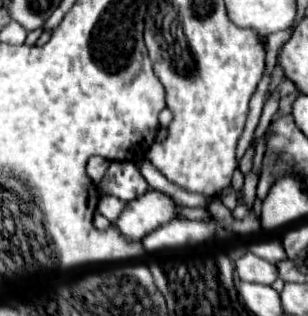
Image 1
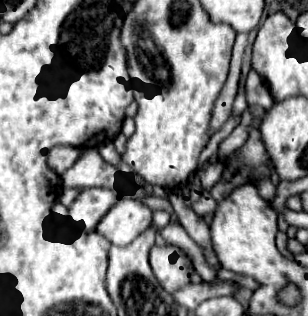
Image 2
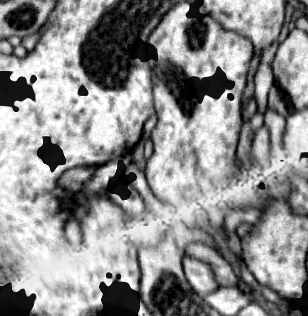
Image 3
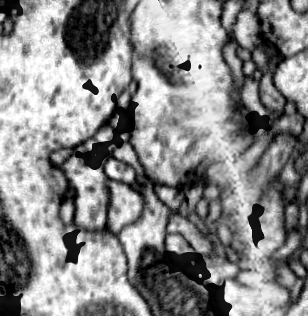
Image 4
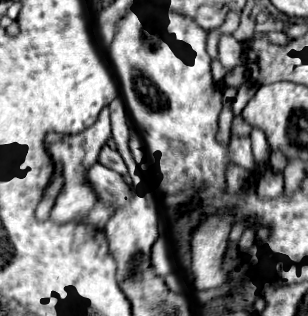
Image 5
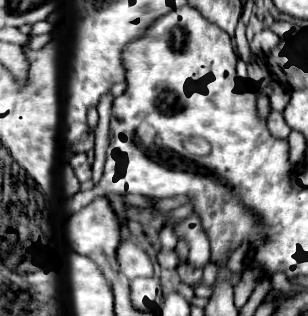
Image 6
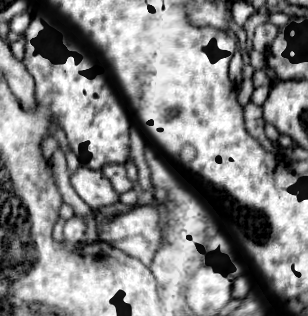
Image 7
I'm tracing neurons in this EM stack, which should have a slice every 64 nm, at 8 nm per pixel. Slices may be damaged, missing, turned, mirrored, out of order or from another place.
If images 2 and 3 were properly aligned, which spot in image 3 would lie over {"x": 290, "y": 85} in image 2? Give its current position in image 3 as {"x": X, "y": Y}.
{"x": 306, "y": 96}

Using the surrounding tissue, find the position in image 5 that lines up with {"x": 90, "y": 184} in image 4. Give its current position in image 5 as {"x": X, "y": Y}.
{"x": 80, "y": 173}

